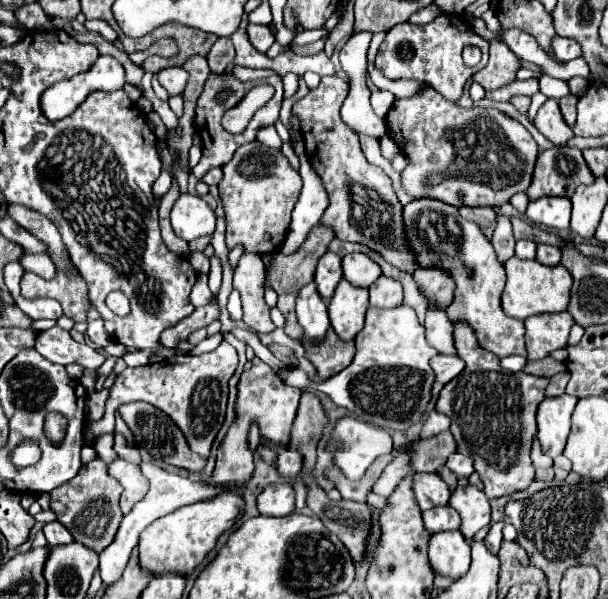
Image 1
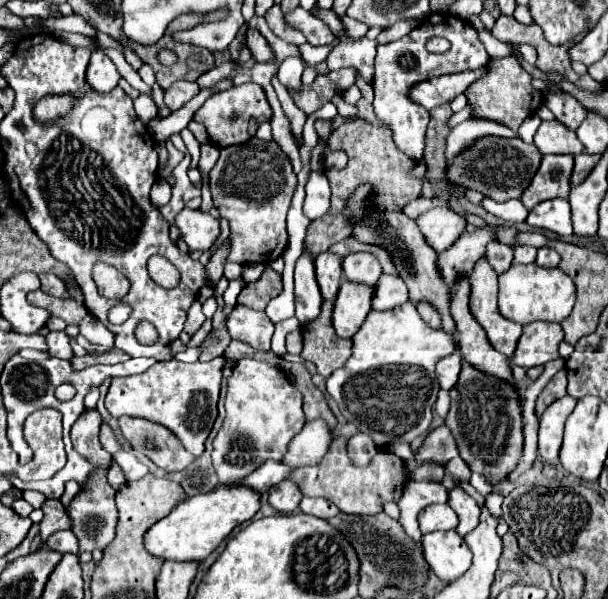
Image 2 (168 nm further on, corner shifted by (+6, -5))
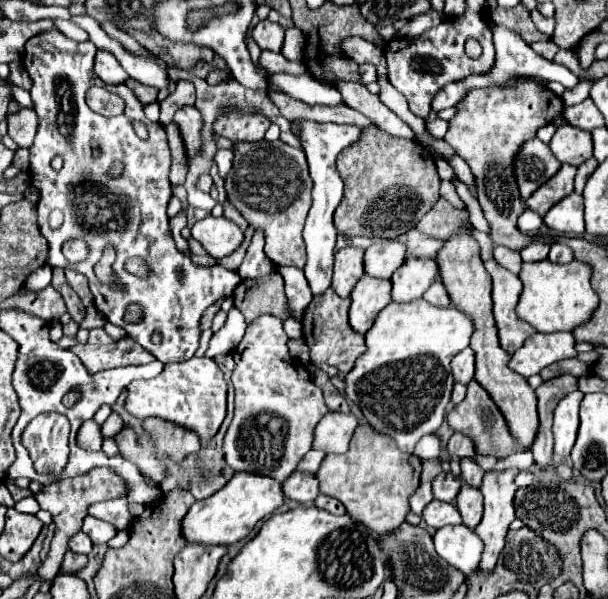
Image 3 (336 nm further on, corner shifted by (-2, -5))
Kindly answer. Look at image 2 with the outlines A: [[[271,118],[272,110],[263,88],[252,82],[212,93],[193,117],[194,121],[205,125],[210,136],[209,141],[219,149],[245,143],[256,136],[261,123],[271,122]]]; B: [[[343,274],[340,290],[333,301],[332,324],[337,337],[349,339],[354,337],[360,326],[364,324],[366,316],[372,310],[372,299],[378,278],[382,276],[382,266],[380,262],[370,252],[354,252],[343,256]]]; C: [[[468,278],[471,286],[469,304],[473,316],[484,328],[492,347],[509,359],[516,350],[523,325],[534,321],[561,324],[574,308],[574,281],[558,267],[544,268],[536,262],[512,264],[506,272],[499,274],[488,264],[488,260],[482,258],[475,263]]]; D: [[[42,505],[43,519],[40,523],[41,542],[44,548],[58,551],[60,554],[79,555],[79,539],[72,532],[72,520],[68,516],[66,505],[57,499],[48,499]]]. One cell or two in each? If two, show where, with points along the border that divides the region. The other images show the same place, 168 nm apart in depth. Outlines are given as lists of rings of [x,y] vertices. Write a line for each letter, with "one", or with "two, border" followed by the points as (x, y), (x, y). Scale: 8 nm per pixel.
A: one
B: two, border (342, 278), (369, 284), (374, 287)
C: two, border (499, 274), (496, 298), (499, 312), (522, 326)
D: two, border (70, 530), (63, 529), (54, 532), (46, 540), (47, 547)

